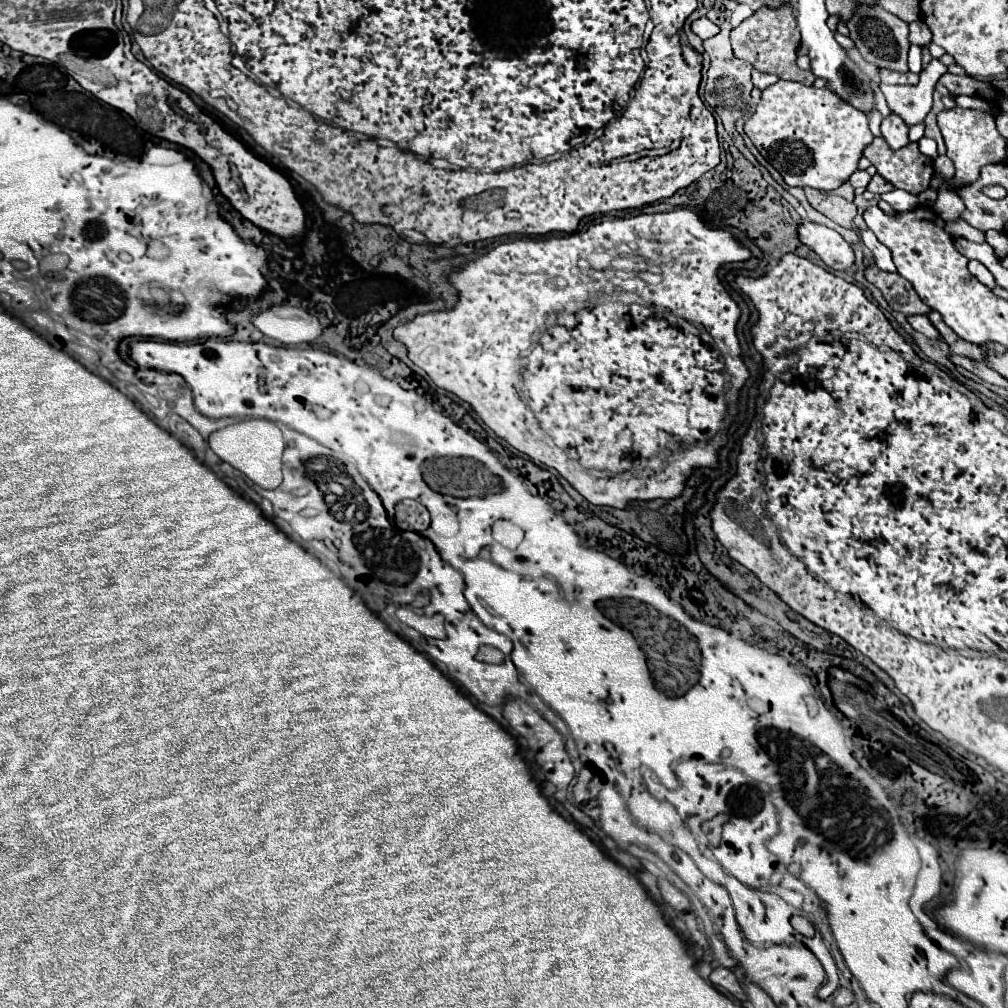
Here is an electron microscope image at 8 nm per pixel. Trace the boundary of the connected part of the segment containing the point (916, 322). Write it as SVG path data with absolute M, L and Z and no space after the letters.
M911 315L911 317L907 317L907 321L911 323L911 327L913 327L915 331L923 333L925 337L929 337L929 339L939 339L937 329L927 321L927 315Z

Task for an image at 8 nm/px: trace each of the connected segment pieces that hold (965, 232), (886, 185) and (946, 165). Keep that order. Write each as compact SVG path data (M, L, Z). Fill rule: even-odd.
M957 219L957 221L945 221L945 231L953 237L965 237L967 241L975 241L975 243L981 243L985 241L985 233L973 229L969 223Z
M873 175L873 179L871 179L871 183L867 185L867 189L873 191L873 193L877 193L877 195L881 195L881 193L893 191L893 185L891 185L889 181L885 181L881 175Z
M941 155L935 159L935 171L943 177L951 177L955 175L955 169L953 169L953 161L947 157L947 155Z

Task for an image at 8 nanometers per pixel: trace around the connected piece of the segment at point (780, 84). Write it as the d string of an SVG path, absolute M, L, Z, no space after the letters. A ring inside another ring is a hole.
M777 81L761 93L755 113L745 121L745 135L753 141L759 153L781 173L789 187L813 187L819 191L833 191L841 187L859 165L863 149L873 141L865 113L825 89L807 87L795 81Z

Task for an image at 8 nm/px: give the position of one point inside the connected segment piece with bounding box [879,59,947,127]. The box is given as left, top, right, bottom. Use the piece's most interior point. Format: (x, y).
(912, 104)

